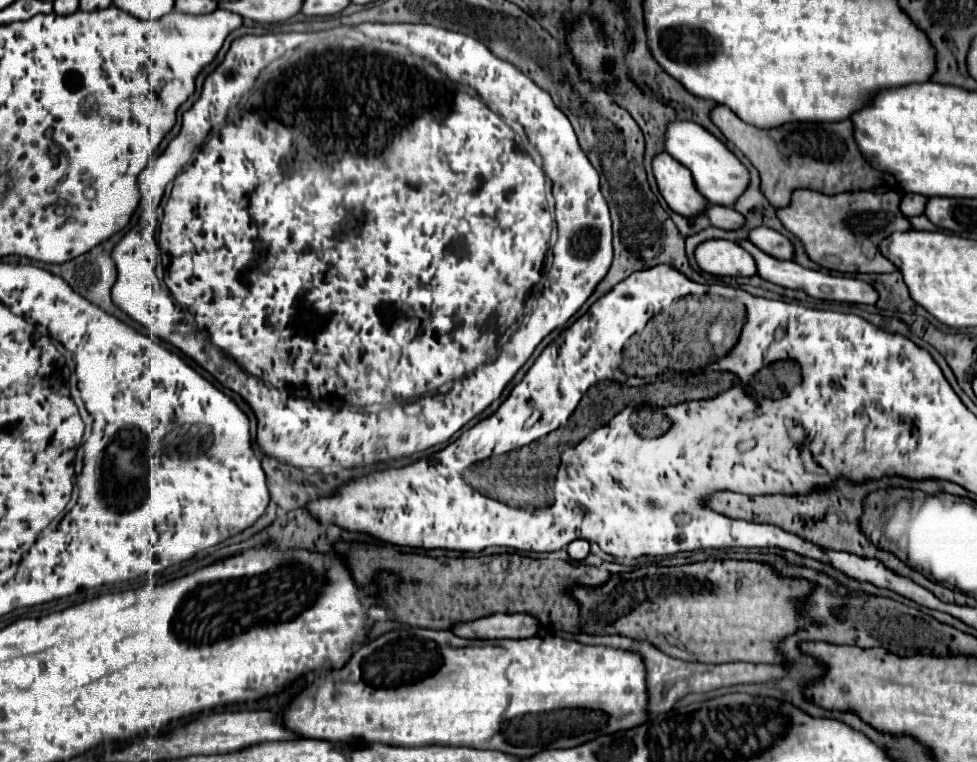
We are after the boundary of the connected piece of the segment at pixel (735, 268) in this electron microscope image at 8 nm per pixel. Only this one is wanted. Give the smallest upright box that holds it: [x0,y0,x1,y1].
[694,240,756,276]

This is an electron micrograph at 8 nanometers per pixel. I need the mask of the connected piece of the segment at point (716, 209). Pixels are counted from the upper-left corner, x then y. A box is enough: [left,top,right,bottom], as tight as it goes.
[704,204,744,230]

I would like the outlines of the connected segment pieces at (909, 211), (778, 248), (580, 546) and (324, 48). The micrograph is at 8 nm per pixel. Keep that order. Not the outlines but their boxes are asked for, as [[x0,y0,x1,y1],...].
[[900,194,928,216],[748,226,792,260],[568,540,590,560],[112,4,612,472]]

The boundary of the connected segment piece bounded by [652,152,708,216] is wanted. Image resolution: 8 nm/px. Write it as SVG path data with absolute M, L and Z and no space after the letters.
M660 152L652 158L652 172L658 184L660 194L668 202L668 206L684 216L696 216L706 208L706 200L692 188L692 176L688 176L688 168L680 162L672 160L666 152Z

